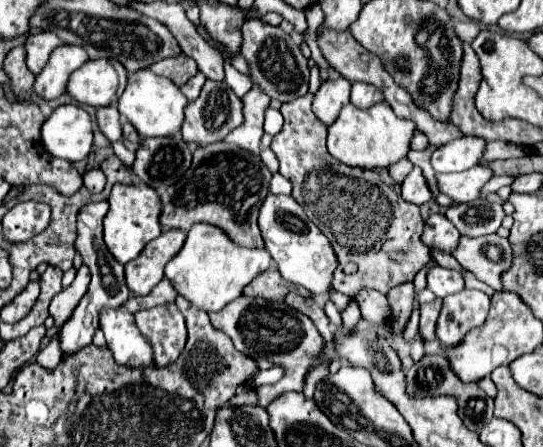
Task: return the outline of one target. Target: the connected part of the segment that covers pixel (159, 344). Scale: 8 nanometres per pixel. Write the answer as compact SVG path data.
M158 305L136 315L138 329L152 341L156 367L168 367L174 363L186 345L184 317L176 305Z

